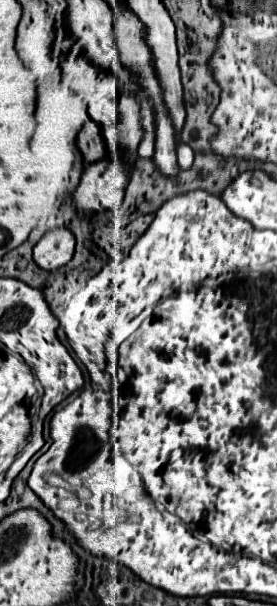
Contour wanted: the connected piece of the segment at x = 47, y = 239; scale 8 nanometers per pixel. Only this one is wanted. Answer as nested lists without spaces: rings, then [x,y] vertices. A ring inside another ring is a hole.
[[[68,228],[48,230],[34,246],[34,260],[44,270],[56,270],[64,266],[74,254],[74,234]]]

